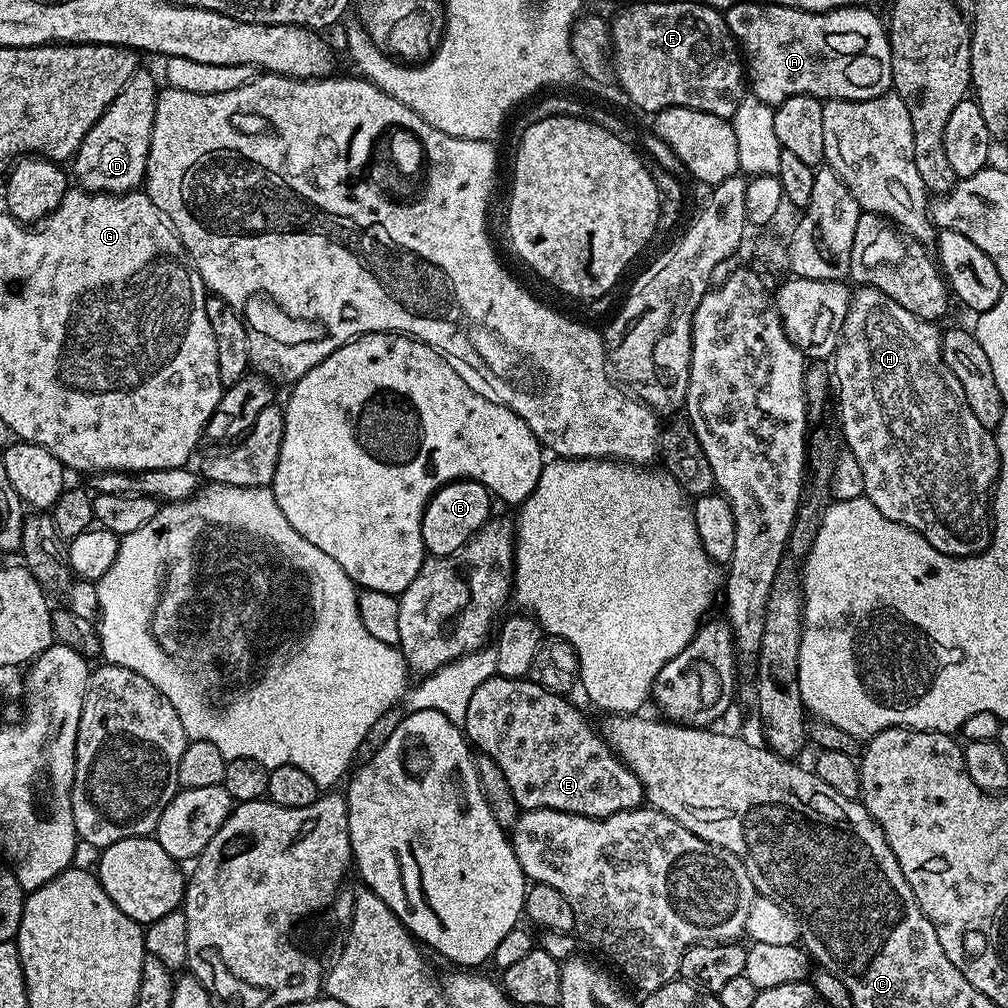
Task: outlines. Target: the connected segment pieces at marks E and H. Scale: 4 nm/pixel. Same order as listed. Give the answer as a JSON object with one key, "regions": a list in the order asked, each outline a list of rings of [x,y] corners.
{"regions":[[[[497,675],[486,678],[486,682],[474,690],[470,706],[466,706],[462,731],[473,749],[498,762],[521,809],[549,808],[601,820],[604,816],[629,812],[645,803],[642,782],[638,782],[632,771],[616,757],[616,752],[604,741],[597,725],[591,724],[568,698],[547,692],[530,679],[515,680]]],[[[857,287],[852,294],[850,302],[850,310],[846,310],[846,322],[844,329],[840,335],[840,344],[836,348],[834,363],[836,363],[836,372],[834,368],[834,388],[840,391],[840,432],[844,435],[844,440],[848,443],[847,451],[858,462],[858,466],[862,468],[862,482],[864,483],[864,495],[870,502],[874,502],[874,506],[878,506],[878,510],[882,510],[882,514],[886,514],[886,518],[890,518],[894,522],[898,522],[907,528],[913,528],[918,534],[922,534],[926,538],[926,542],[930,542],[930,546],[934,546],[934,550],[938,550],[942,554],[950,554],[951,556],[975,556],[977,552],[983,552],[992,542],[992,517],[990,515],[990,505],[994,495],[996,486],[996,476],[1000,472],[1000,455],[998,454],[998,446],[996,445],[995,435],[987,428],[982,426],[982,422],[978,422],[978,418],[974,418],[974,410],[970,410],[970,406],[966,402],[966,394],[962,394],[962,384],[958,382],[958,378],[954,378],[954,374],[946,366],[946,362],[942,358],[942,350],[940,349],[941,329],[931,320],[923,320],[914,314],[910,314],[910,310],[905,310],[903,306],[898,306],[898,302],[894,302],[894,298],[890,298],[886,294],[882,294],[882,290],[877,288]]]]}

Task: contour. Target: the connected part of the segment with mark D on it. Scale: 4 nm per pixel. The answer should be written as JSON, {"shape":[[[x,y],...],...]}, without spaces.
{"shape":[[[138,70],[122,86],[118,98],[110,102],[102,118],[94,122],[90,134],[82,138],[82,146],[71,161],[70,172],[79,187],[86,192],[119,194],[135,192],[145,183],[157,95],[155,78],[144,70]]]}

